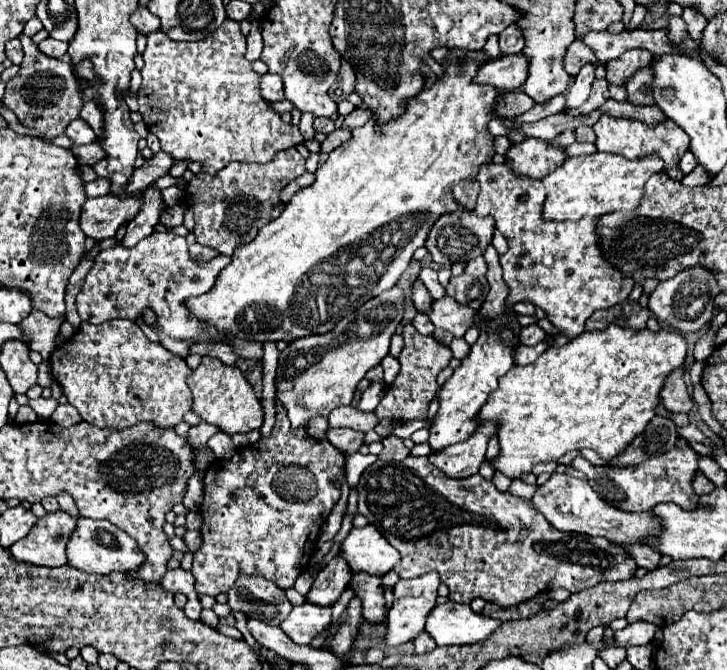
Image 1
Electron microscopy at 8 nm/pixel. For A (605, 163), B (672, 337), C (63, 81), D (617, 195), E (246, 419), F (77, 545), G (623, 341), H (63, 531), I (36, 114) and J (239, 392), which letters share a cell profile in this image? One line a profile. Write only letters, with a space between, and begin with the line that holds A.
A D
B G
C I
E J
F
H

